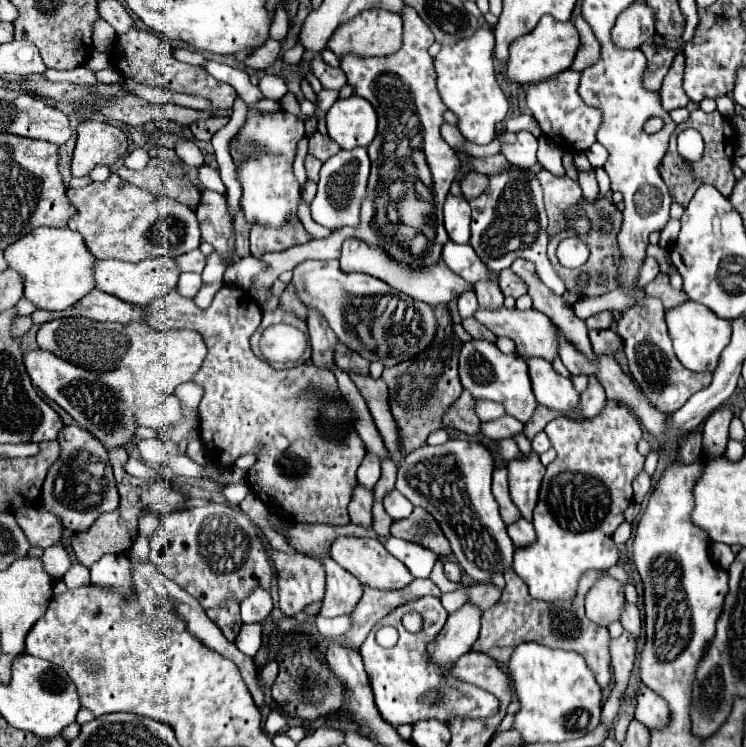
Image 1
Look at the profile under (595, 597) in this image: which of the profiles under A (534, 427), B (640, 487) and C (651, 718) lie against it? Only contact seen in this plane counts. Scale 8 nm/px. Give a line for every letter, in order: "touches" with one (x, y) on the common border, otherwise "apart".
A: apart
B: apart
C: apart

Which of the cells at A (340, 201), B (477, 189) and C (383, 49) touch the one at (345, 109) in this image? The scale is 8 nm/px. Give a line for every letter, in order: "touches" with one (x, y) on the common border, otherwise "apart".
A: touches (353, 148)
B: apart
C: apart

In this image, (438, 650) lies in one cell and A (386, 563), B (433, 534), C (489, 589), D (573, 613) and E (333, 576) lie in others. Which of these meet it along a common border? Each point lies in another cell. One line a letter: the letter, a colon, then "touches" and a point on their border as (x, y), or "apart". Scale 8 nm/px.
A: apart
B: apart
C: touches (475, 604)
D: touches (479, 631)
E: apart

